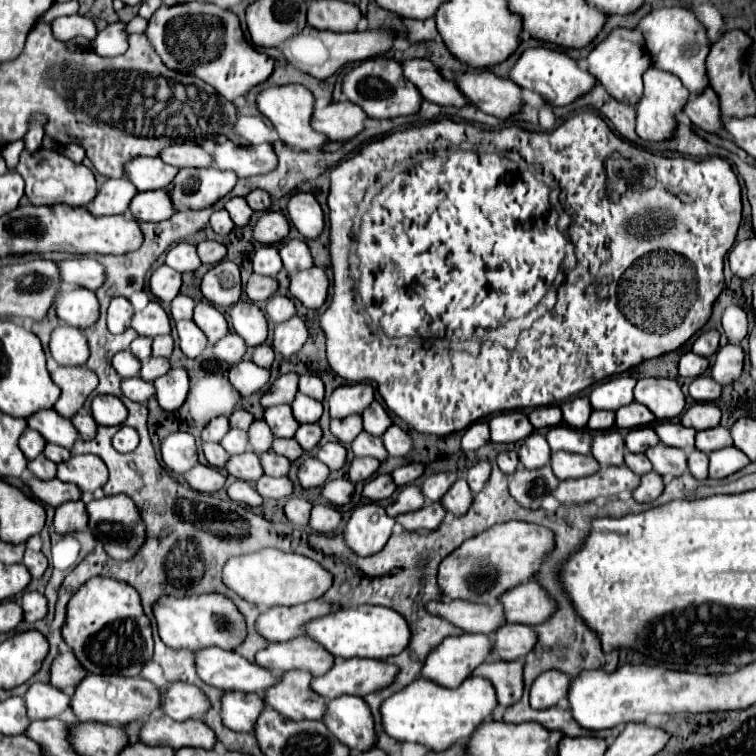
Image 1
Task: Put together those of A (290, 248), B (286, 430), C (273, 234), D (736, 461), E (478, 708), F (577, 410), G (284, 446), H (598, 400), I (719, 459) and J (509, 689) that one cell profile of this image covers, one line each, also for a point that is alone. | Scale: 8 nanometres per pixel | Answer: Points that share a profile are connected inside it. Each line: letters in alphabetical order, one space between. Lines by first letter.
A
B
C
D I
E
F
G
H
J

